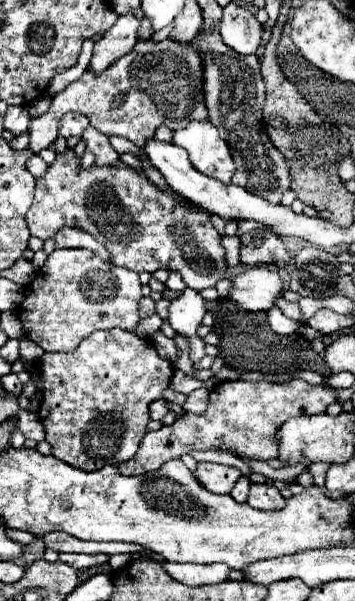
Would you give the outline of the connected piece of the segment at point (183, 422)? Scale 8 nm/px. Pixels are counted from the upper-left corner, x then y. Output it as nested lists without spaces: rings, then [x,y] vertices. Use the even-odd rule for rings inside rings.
[[[292,380],[288,384],[272,384],[272,382],[218,382],[210,390],[208,408],[204,414],[184,414],[178,416],[172,426],[162,426],[156,432],[148,432],[142,440],[142,446],[130,462],[118,462],[114,464],[116,470],[124,476],[136,476],[136,474],[148,474],[168,460],[180,458],[182,454],[188,454],[192,450],[224,450],[232,452],[242,458],[252,460],[272,460],[278,458],[278,438],[276,432],[280,426],[294,418],[294,416],[312,416],[312,414],[324,414],[326,406],[336,402],[336,390],[320,384],[308,384],[304,380]]]

